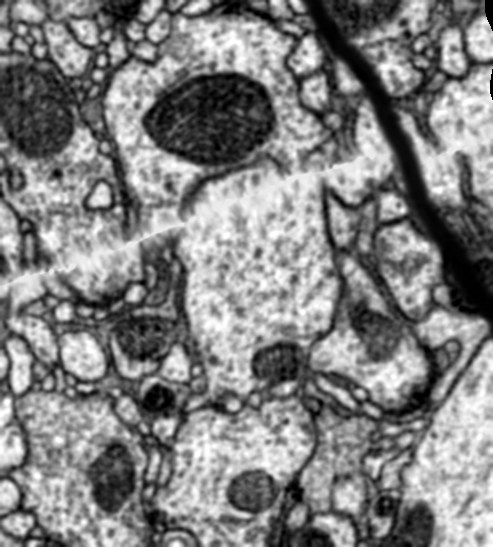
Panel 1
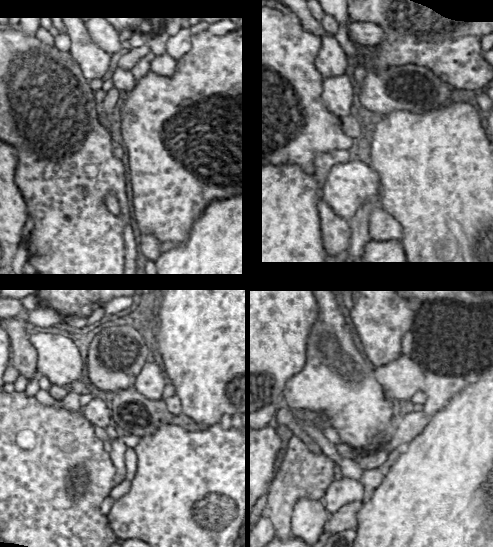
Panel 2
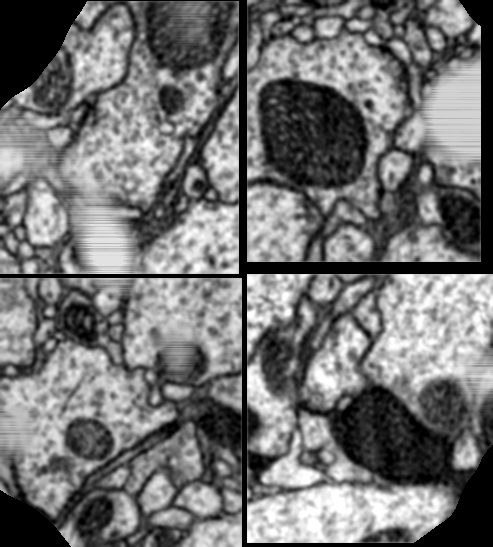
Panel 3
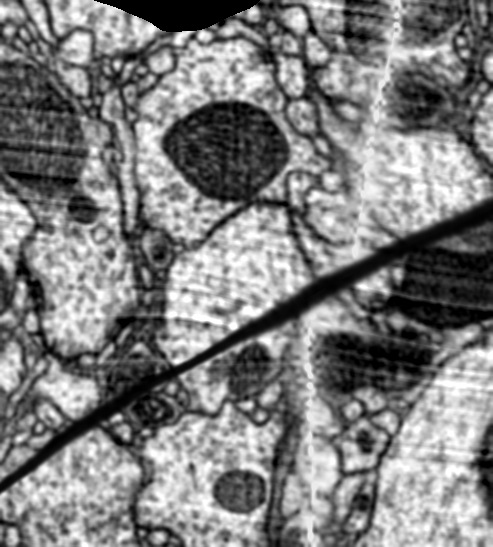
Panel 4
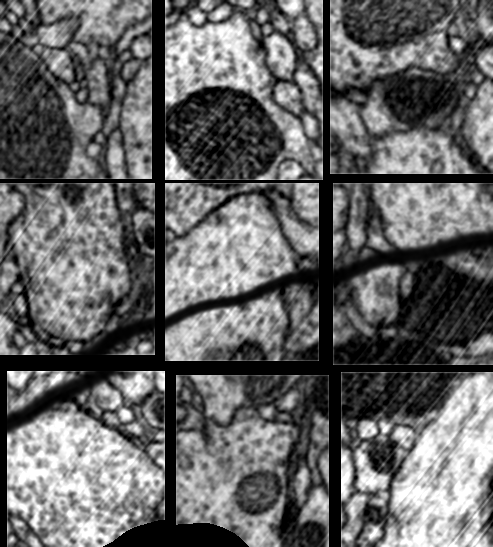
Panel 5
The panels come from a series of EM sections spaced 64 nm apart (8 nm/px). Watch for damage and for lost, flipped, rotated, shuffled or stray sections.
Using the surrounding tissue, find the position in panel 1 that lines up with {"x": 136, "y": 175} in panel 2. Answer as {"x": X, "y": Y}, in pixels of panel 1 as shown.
{"x": 127, "y": 169}

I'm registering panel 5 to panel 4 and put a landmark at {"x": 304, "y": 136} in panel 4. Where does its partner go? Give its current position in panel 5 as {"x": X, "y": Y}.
{"x": 296, "y": 123}

